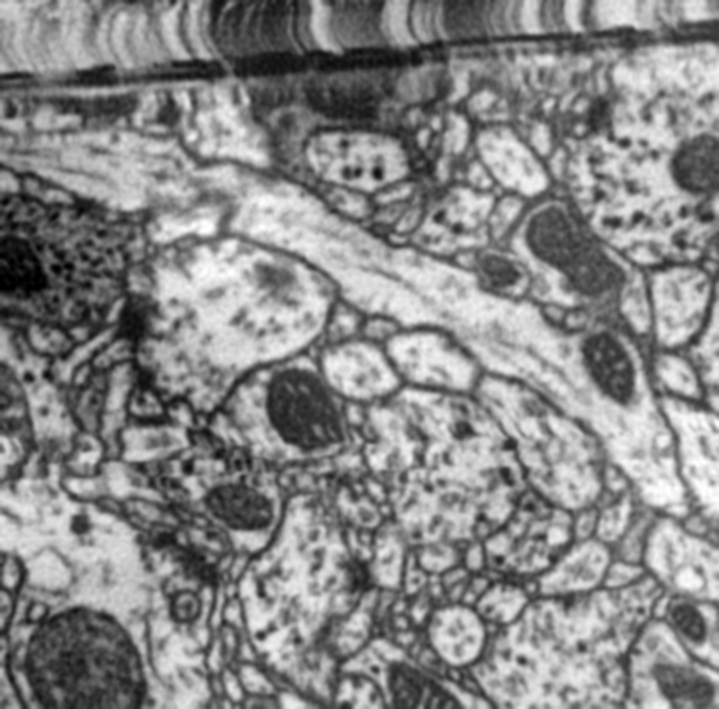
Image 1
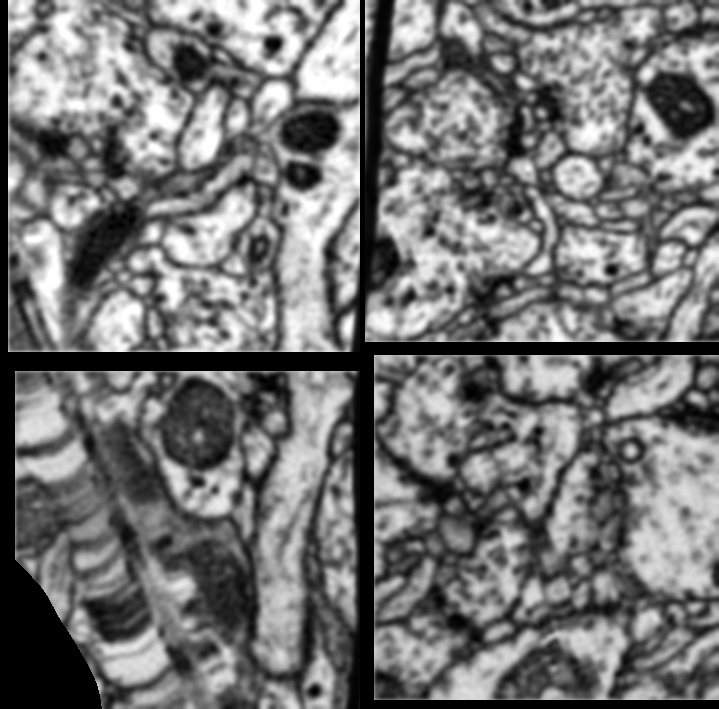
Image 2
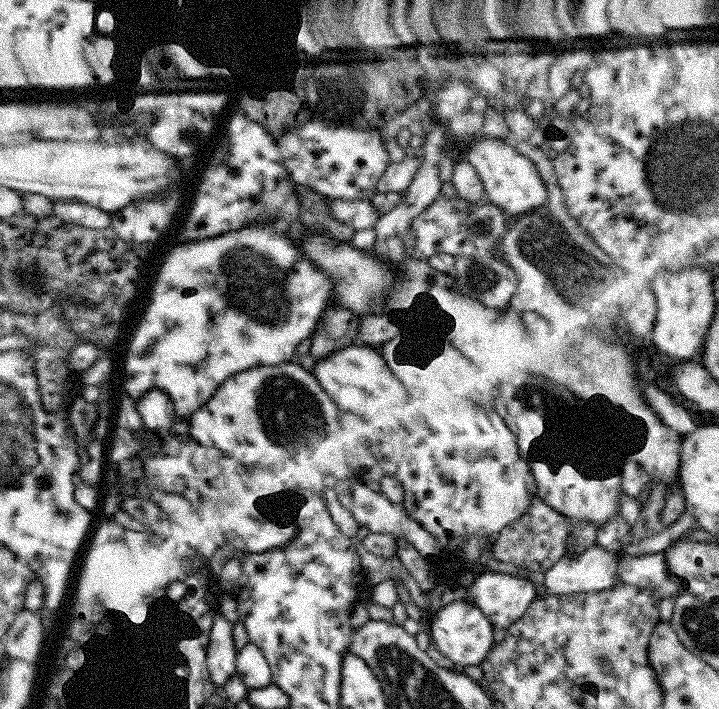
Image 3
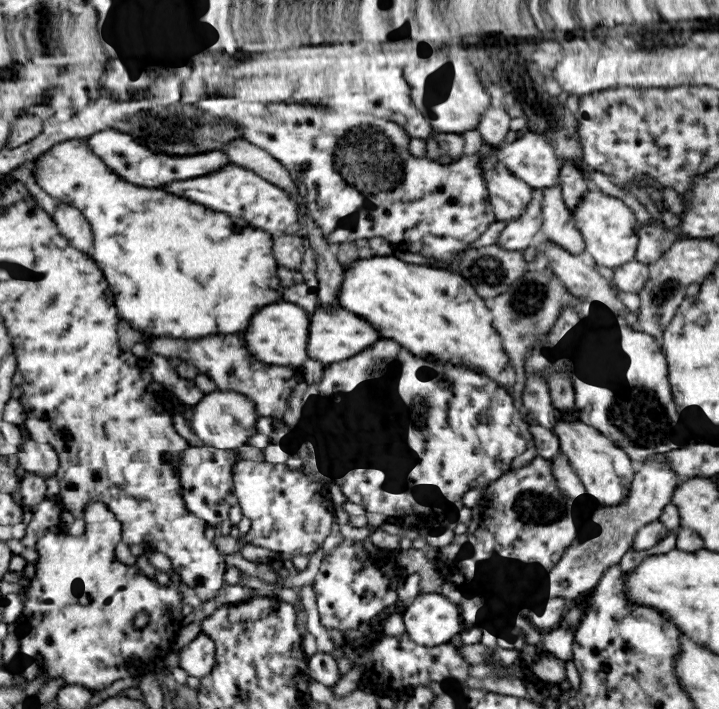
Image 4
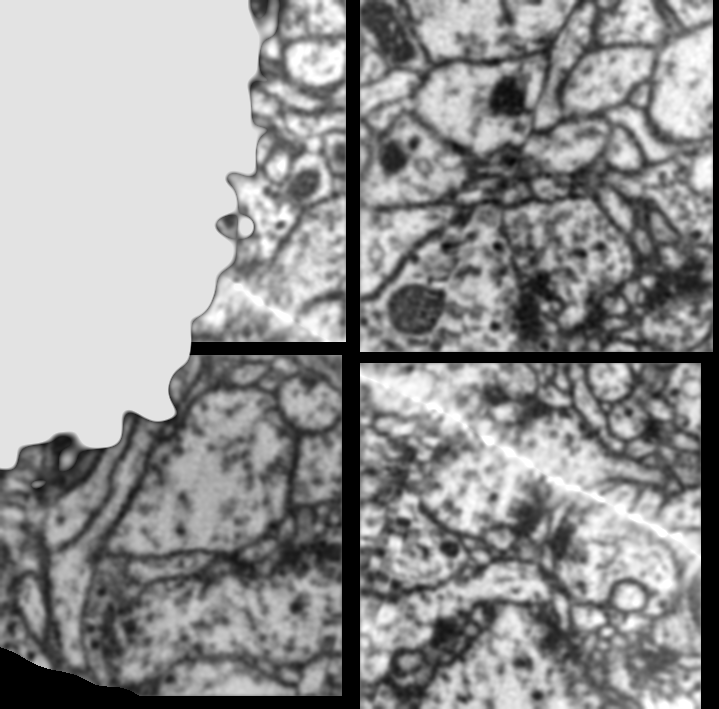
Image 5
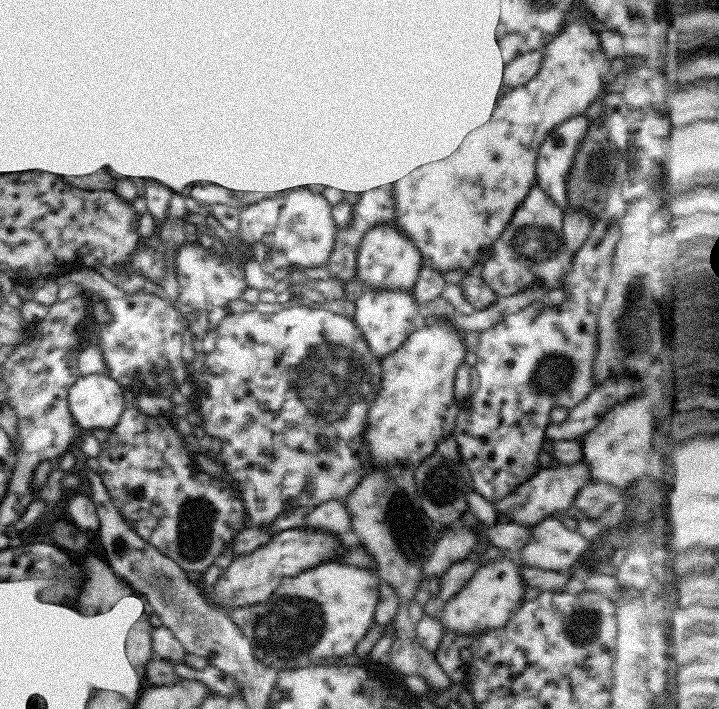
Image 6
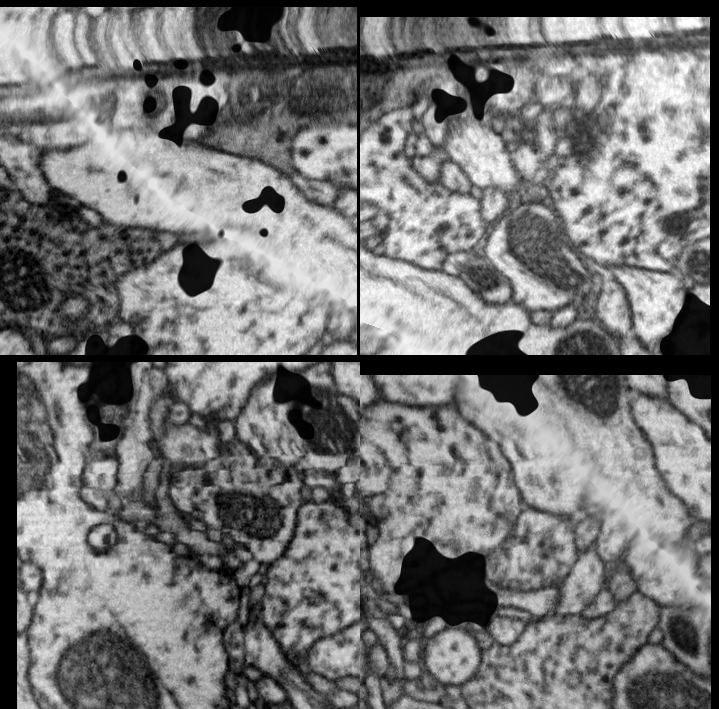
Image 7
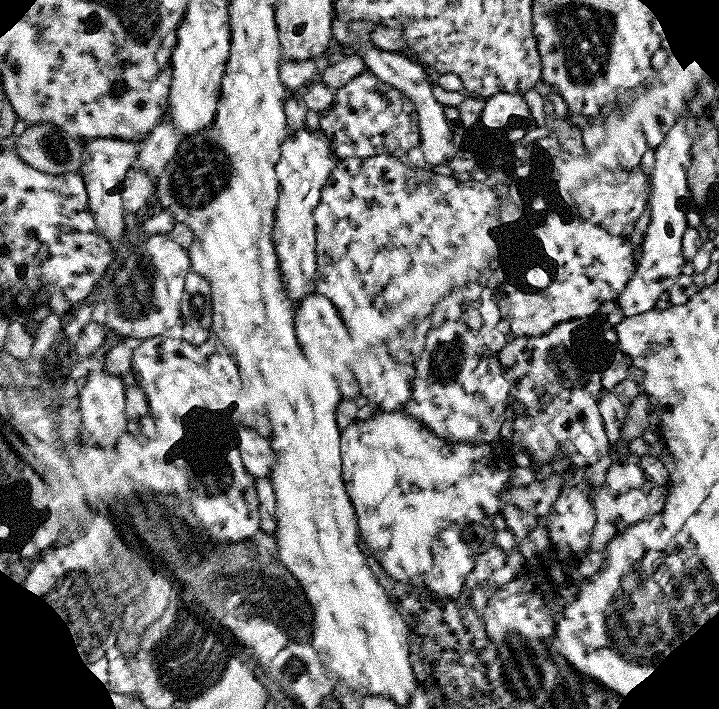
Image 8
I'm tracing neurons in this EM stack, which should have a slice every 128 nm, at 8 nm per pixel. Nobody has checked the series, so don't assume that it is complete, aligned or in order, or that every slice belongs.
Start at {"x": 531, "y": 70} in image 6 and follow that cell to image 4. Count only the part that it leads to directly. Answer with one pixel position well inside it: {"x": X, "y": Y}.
{"x": 72, "y": 226}

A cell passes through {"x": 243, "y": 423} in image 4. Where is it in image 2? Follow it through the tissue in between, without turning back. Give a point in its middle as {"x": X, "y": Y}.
{"x": 479, "y": 470}

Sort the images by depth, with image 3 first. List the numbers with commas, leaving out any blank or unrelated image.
3, 1, 7, 8, 2, 5, 4, 6

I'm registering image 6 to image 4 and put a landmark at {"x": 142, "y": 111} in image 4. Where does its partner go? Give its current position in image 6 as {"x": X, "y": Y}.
{"x": 614, "y": 150}

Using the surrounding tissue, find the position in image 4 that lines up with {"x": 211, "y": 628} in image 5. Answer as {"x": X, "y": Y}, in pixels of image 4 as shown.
{"x": 47, "y": 322}

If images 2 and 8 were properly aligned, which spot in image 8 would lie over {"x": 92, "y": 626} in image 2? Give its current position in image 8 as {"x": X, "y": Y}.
{"x": 186, "y": 692}

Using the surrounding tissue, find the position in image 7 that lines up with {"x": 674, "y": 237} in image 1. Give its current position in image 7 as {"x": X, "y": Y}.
{"x": 656, "y": 247}

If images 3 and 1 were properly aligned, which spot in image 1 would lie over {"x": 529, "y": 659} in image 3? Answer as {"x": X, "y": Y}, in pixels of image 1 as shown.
{"x": 527, "y": 665}

